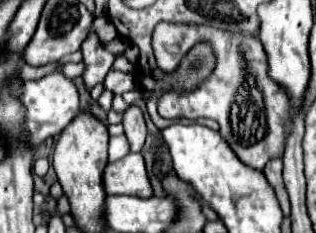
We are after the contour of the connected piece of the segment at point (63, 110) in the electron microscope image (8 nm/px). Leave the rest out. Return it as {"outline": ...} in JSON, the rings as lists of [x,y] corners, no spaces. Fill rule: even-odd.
{"outline":[[[54,71],[42,79],[26,81],[22,85],[20,95],[24,107],[26,107],[26,125],[32,135],[32,143],[38,147],[46,137],[58,135],[76,115],[80,109],[80,95],[72,79],[68,79],[62,71]]]}

